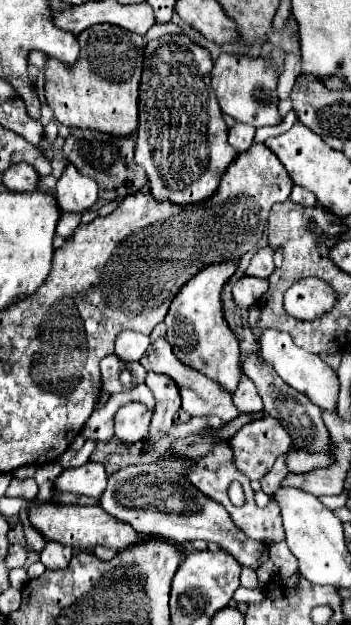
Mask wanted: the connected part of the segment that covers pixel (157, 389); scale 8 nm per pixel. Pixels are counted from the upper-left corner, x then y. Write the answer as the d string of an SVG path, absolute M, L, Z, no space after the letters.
M148 372L146 386L152 390L152 394L156 398L156 410L154 410L154 418L152 418L152 424L148 430L150 440L142 446L140 454L146 454L150 450L150 446L154 444L154 440L168 434L168 430L172 428L172 422L174 422L174 414L180 410L180 392L178 392L178 386L172 382L172 378L164 376L164 374Z

